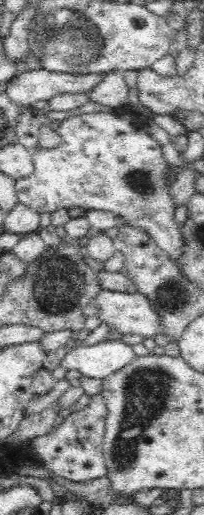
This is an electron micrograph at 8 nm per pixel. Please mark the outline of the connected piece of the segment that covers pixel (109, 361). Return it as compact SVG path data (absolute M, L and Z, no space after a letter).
M120 340L99 342L95 346L85 343L73 347L60 364L65 370L79 370L83 378L103 380L112 372L117 372L136 357L133 348Z

